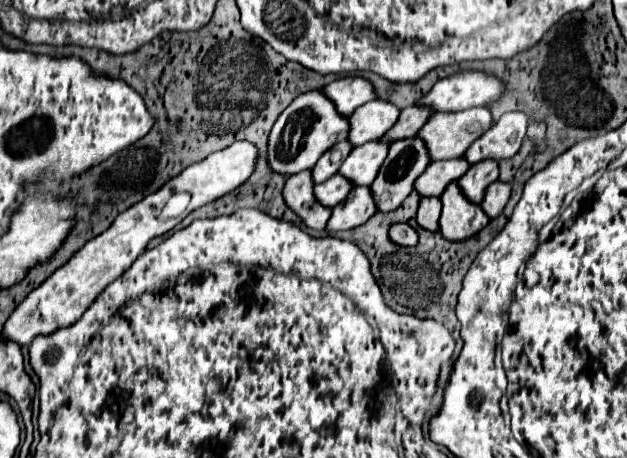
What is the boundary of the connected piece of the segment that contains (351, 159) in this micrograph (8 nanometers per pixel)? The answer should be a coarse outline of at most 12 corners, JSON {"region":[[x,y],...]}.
{"region":[[380,140],[352,148],[338,174],[370,186],[388,146]]}

